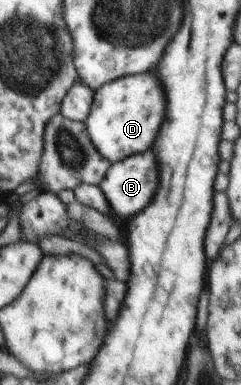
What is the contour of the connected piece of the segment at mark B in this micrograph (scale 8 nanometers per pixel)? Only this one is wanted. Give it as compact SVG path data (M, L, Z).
M147 150L143 154L135 154L131 158L113 163L108 172L105 173L105 178L102 178L99 186L107 196L115 214L121 216L121 218L129 218L129 216L135 216L137 212L141 212L151 202L151 198L157 190L157 184L159 184L157 160L155 160L153 150Z

